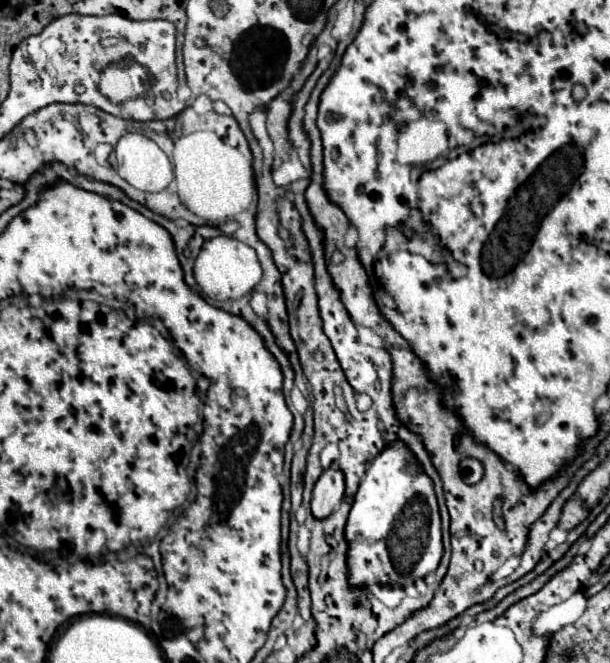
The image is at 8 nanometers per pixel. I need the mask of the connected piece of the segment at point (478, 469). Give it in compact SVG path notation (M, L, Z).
M466 458L466 460L462 460L460 474L462 474L462 478L464 478L466 484L476 484L476 482L480 482L480 478L484 474L484 468L482 468L482 464L478 460Z

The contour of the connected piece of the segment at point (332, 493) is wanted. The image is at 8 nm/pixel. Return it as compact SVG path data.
M328 468L322 472L322 476L318 478L316 486L314 486L314 494L312 494L312 514L316 518L326 518L332 514L332 510L336 506L340 506L342 498L344 498L344 474L338 468Z

